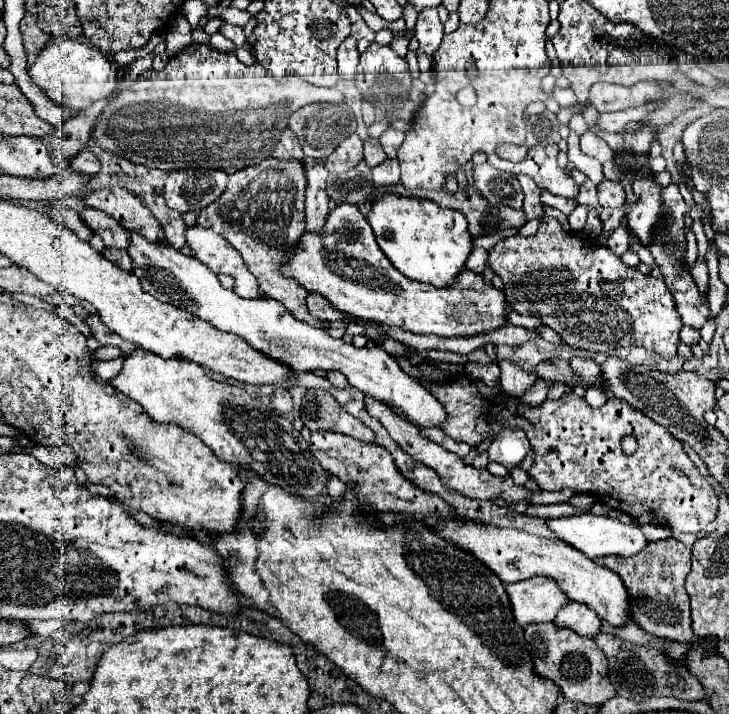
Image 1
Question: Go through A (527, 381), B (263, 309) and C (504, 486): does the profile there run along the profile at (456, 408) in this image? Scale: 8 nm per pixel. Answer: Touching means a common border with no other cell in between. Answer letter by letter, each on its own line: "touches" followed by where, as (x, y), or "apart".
A: touches (509, 394)
B: touches (440, 402)
C: touches (558, 490)

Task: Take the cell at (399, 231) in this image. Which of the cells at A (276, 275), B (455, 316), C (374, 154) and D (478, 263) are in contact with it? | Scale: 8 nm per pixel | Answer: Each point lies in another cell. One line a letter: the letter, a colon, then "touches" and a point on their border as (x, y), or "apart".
A: apart
B: touches (398, 269)
C: apart
D: touches (467, 257)

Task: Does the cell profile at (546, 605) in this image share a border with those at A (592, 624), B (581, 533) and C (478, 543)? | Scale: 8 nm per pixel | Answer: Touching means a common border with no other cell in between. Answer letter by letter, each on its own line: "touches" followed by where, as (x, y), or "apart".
A: touches (560, 609)
B: apart
C: touches (545, 577)

